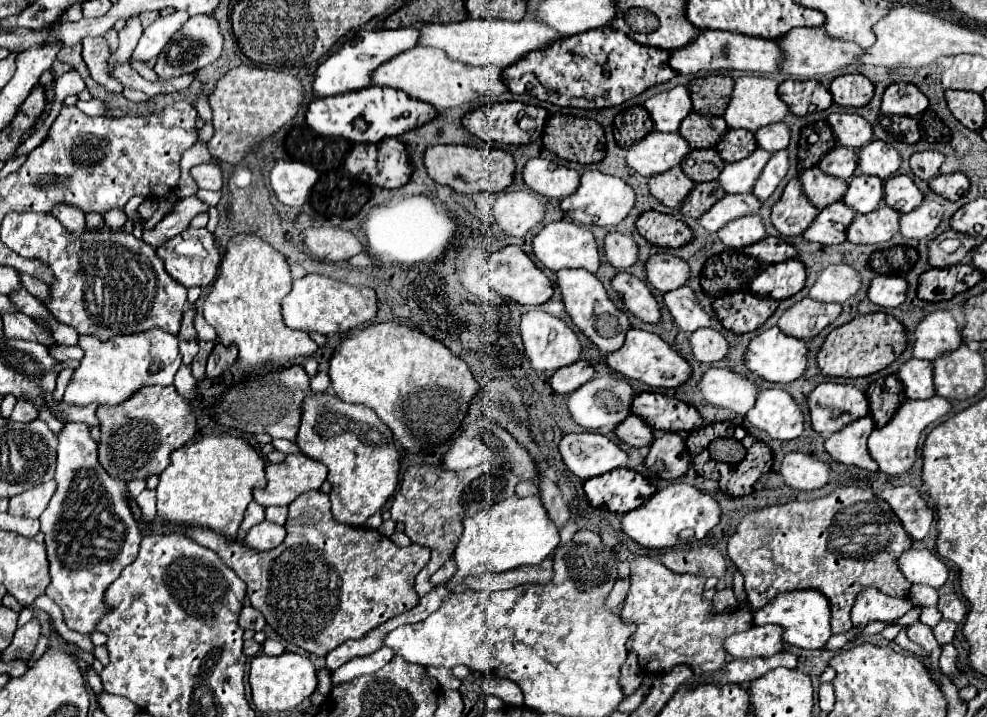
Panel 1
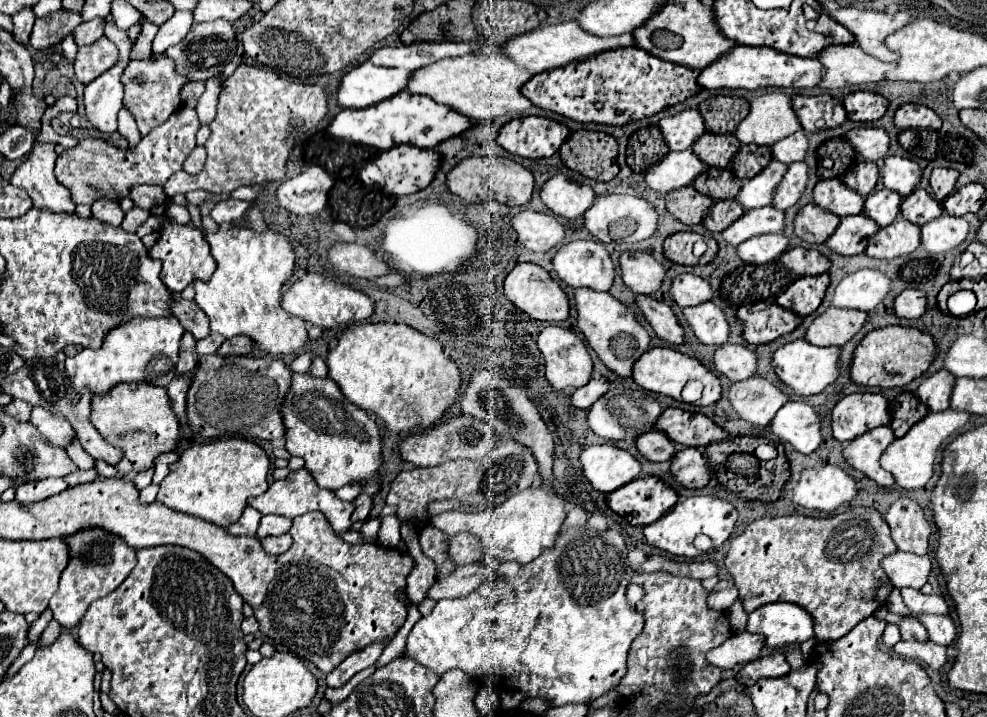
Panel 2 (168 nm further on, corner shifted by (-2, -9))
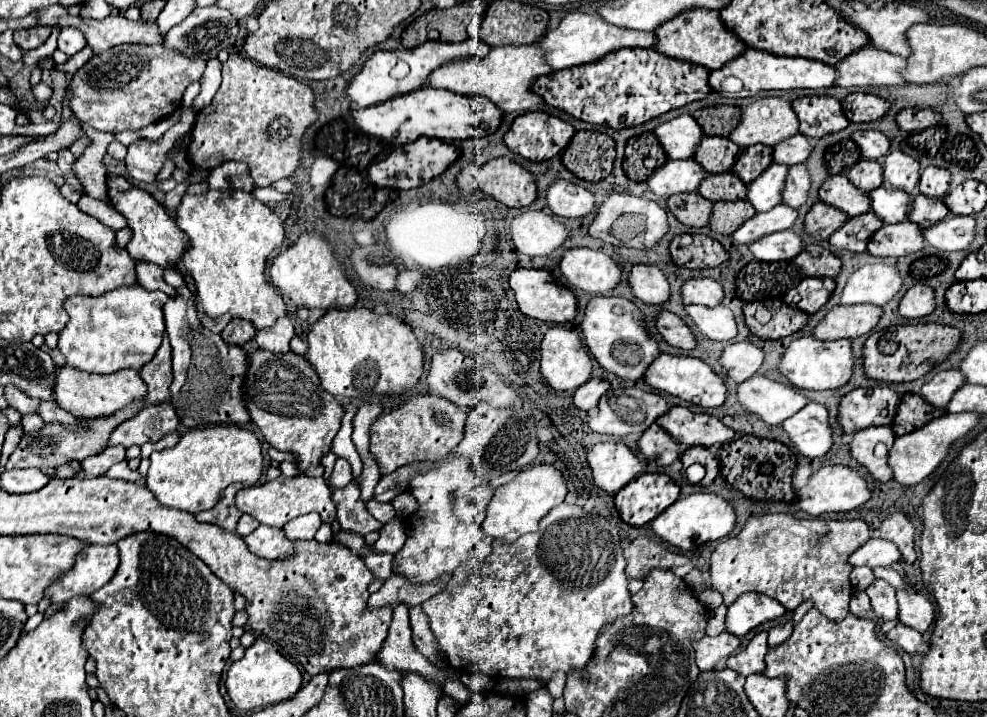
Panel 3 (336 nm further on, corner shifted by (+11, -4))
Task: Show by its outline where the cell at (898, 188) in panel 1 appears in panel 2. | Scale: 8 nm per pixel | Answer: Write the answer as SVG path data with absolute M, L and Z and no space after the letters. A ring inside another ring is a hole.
M916 188L904 202L902 202L902 216L912 224L926 224L942 214L944 206L940 200L932 198L924 188Z

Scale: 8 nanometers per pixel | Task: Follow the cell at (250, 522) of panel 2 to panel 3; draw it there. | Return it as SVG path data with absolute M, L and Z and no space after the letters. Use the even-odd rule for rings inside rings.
M239 483L227 487L227 491L223 491L223 499L211 509L211 511L201 511L197 517L197 521L201 523L213 523L219 525L227 531L235 531L239 517L243 515L237 507L235 507L235 493L239 491Z

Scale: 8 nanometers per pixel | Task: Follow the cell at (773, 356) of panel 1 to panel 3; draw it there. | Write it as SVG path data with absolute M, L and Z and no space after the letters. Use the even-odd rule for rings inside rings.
M799 337L787 345L777 371L787 377L789 383L797 389L837 389L849 381L851 365L853 353L849 339L819 341L815 337Z

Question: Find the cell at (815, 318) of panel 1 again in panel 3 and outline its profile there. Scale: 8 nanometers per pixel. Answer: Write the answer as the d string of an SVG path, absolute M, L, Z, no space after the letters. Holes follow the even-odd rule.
M837 305L817 323L813 337L821 341L859 337L877 325L881 313L877 305Z

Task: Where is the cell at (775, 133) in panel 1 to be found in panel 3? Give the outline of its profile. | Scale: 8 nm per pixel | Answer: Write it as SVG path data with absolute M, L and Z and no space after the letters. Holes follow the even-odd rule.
M795 133L773 147L773 161L783 165L795 165L795 163L803 163L809 157L809 153L811 153L811 145L807 137Z

